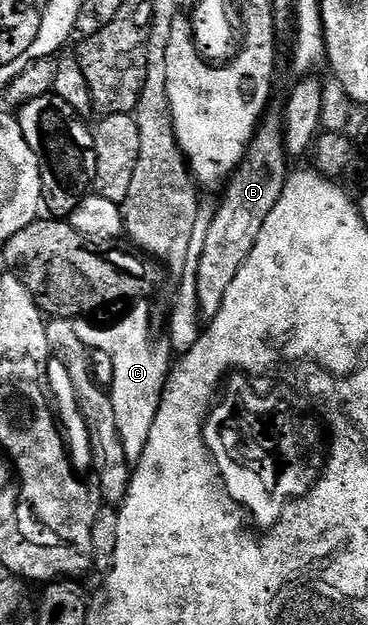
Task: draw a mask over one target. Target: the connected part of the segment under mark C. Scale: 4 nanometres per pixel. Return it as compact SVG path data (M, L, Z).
M145 299L138 300L128 309L129 313L107 327L93 325L92 320L77 319L72 322L77 337L89 351L95 350L105 353L113 360L113 389L111 396L115 409L115 421L118 423L119 439L122 440L124 454L130 463L135 463L143 455L144 449L147 448L147 439L151 439L151 423L155 423L155 415L159 411L161 396L165 390L165 381L169 378L171 368L171 350L168 344L156 345L152 341L153 333L149 330L149 304Z

